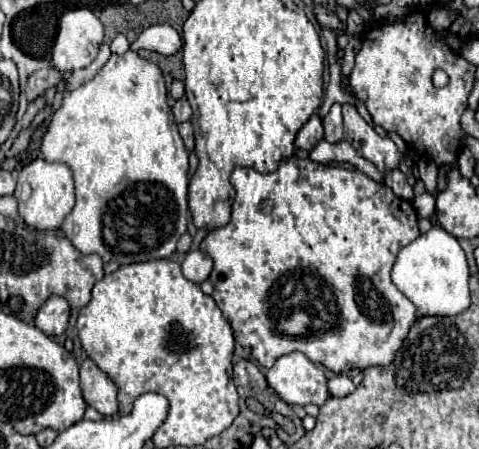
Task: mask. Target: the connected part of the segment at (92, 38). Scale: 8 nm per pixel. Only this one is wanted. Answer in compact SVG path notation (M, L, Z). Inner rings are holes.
M88 8L68 10L58 24L52 64L62 72L86 68L94 62L104 38L102 22Z

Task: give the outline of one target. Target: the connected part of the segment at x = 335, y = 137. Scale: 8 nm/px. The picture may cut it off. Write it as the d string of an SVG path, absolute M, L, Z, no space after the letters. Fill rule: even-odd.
M334 104L328 112L328 116L322 120L324 124L324 140L330 144L340 144L342 140L342 114L340 104Z

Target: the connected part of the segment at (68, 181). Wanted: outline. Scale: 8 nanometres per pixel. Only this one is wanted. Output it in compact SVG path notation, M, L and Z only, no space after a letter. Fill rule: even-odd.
M36 158L20 170L14 196L18 200L18 212L26 224L32 224L40 230L54 230L74 206L72 170L62 162L46 162L44 158Z

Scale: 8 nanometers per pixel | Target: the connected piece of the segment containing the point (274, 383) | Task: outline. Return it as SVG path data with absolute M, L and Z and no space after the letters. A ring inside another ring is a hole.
M292 352L276 360L266 372L266 380L286 404L322 406L330 398L324 370L312 364L302 352Z

